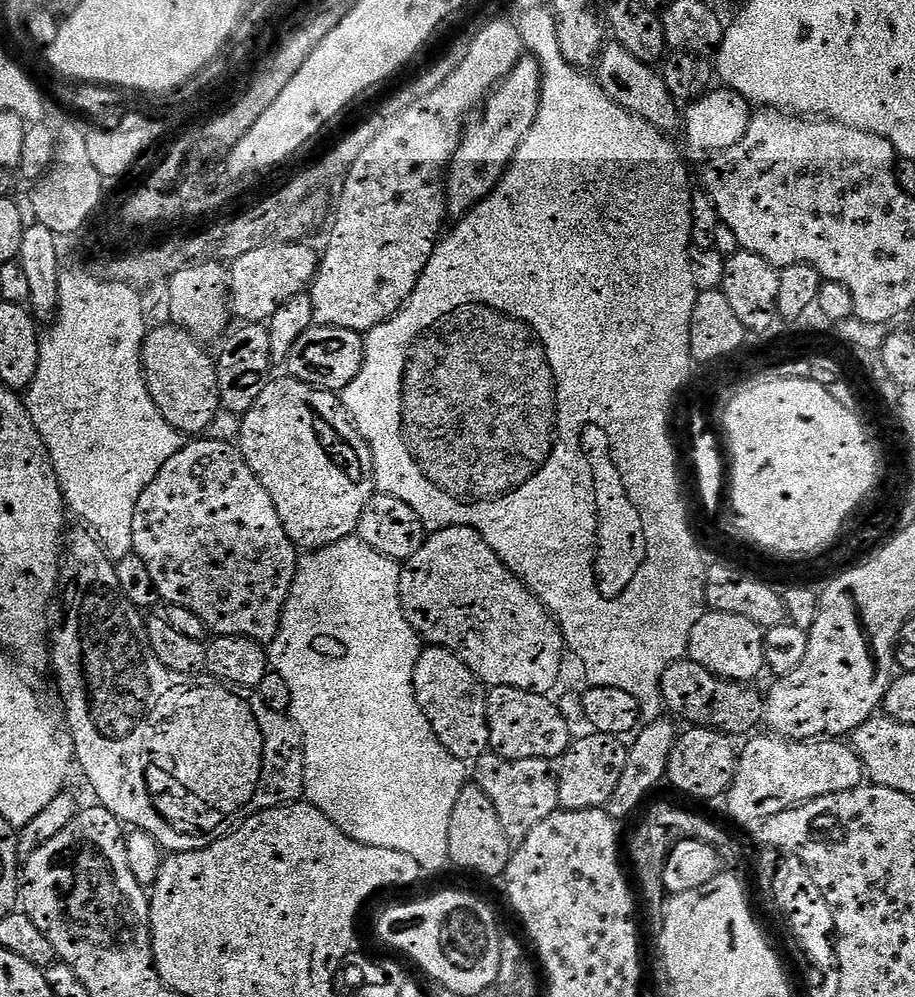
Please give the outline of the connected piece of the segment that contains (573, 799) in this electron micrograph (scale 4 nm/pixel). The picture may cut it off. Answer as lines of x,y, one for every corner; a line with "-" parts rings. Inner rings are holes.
581,736
573,739
558,760
560,808
573,812
587,808
604,808
626,767
628,748
618,736

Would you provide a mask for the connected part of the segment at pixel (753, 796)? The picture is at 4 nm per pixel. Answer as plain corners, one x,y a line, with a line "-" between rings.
768,736
746,745
744,757
739,757
738,767
732,772
733,783
728,787
726,800
732,804
740,800
744,807
732,812
738,823
756,826
790,806
799,806
826,794
848,792
861,783
862,765
847,743
832,738
819,742
793,742

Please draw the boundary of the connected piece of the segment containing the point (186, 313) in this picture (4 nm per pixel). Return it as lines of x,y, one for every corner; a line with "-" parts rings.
197,262
187,268
178,269
167,281
168,308
176,319
173,321
201,341
207,342
220,335
223,337
229,327
228,273
229,269
223,263

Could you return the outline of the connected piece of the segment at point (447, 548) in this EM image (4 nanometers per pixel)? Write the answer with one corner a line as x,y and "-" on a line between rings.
442,528
433,531
425,539
420,549
409,560
403,561
400,570
400,601
402,602
402,610
410,622
410,626
414,626
414,630
420,635
421,641
438,648
450,649
480,679
481,684
491,686
492,688
510,686
518,690
526,690
527,692
548,694
551,693
551,688
559,682
560,671
564,668
564,656
566,657
566,645
564,643
564,635
560,633
560,627
557,626
556,621
548,613
547,608
540,603
540,599
496,557
494,550
490,550
487,542
474,529

